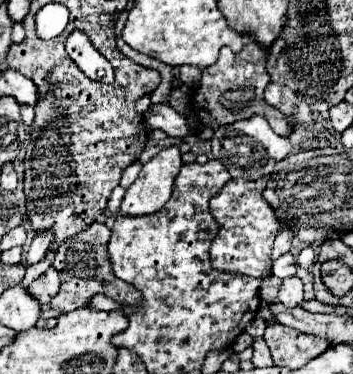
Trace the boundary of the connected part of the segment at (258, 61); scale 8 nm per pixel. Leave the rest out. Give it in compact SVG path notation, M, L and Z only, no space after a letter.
M255 40L245 44L241 52L233 52L231 48L225 46L219 52L219 60L213 66L203 70L199 86L195 88L195 94L193 94L193 108L201 114L201 120L205 120L203 124L209 126L211 130L217 130L223 124L231 124L259 114L267 118L275 134L287 136L291 130L287 120L283 118L281 112L275 112L275 108L269 106L263 98L263 90L267 88L269 82L271 80L265 70L265 50Z

